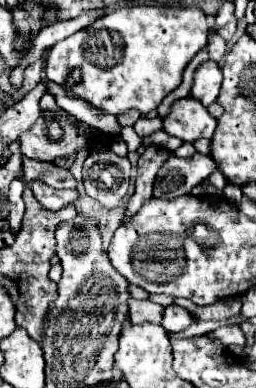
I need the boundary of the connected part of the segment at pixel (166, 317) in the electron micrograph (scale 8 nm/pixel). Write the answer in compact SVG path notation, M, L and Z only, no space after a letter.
M173 304L173 306L165 308L161 326L163 326L167 332L181 332L181 330L185 330L191 322L193 322L191 314L189 314L185 308Z

